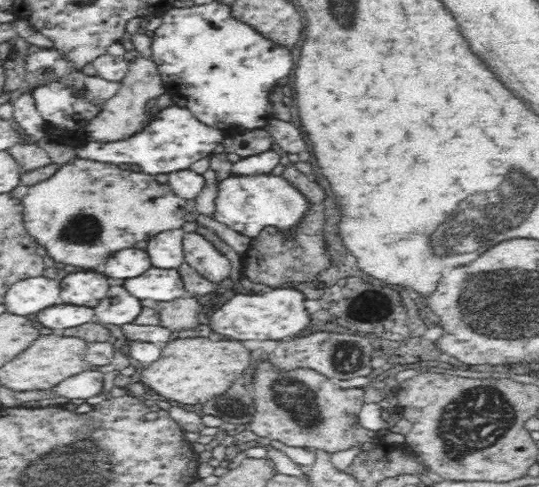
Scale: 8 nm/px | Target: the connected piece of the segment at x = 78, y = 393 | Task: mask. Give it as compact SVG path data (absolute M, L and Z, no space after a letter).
M97 370L86 371L58 383L56 387L48 390L48 398L54 396L68 397L68 399L87 399L101 392L103 386L102 373Z

